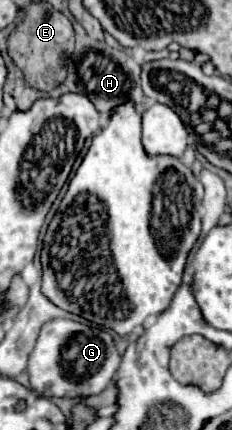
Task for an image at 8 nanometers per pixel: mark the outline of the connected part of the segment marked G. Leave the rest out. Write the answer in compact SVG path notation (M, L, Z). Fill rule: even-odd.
M57 320L57 322L59 326L55 326L53 322L43 326L37 346L33 348L29 356L27 370L29 370L31 388L39 392L41 396L59 396L59 398L63 396L87 398L87 396L103 392L113 380L121 362L115 350L113 338L97 326L89 326L81 322L67 322L67 320Z

